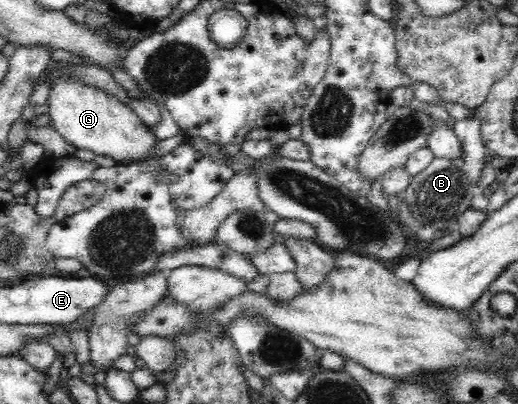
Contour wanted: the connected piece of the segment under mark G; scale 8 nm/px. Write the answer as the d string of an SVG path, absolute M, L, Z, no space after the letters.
M78 79L56 80L50 88L51 122L64 140L77 149L91 150L94 154L116 161L116 164L146 165L160 156L153 152L160 140L152 126L145 122L128 105L99 88L84 85Z

